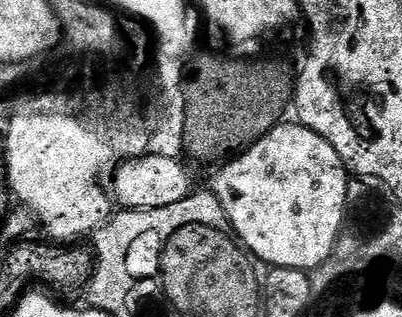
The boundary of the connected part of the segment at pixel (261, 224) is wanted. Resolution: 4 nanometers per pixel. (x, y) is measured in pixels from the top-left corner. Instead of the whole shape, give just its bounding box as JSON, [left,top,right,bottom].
[213,122,349,270]

